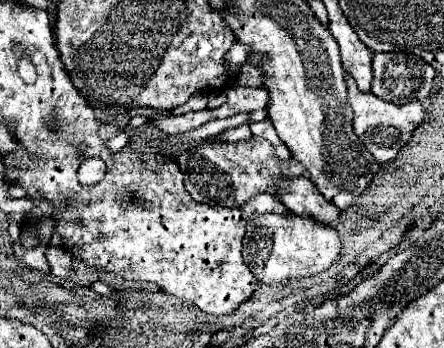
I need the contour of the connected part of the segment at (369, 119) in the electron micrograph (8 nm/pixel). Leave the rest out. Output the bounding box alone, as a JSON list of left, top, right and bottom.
[345,76,427,164]

